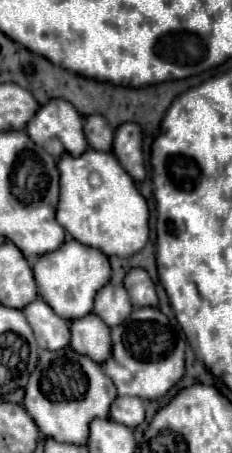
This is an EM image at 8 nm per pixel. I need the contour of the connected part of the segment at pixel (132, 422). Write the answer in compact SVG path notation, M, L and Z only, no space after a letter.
M118 396L110 406L110 418L122 422L124 426L138 426L144 420L144 400L142 398L122 398Z

